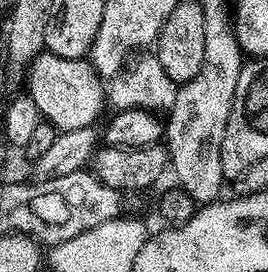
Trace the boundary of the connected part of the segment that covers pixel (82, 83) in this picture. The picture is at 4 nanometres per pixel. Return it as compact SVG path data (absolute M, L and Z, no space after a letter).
M45 51L33 58L26 72L26 92L32 96L34 103L38 103L41 118L57 130L95 126L100 112L106 109L106 85L93 69L91 60L66 59L57 53Z

